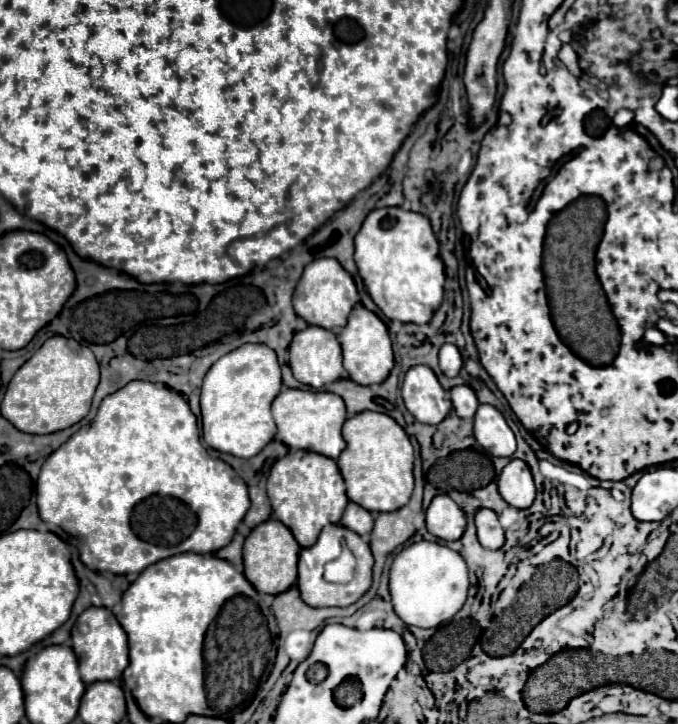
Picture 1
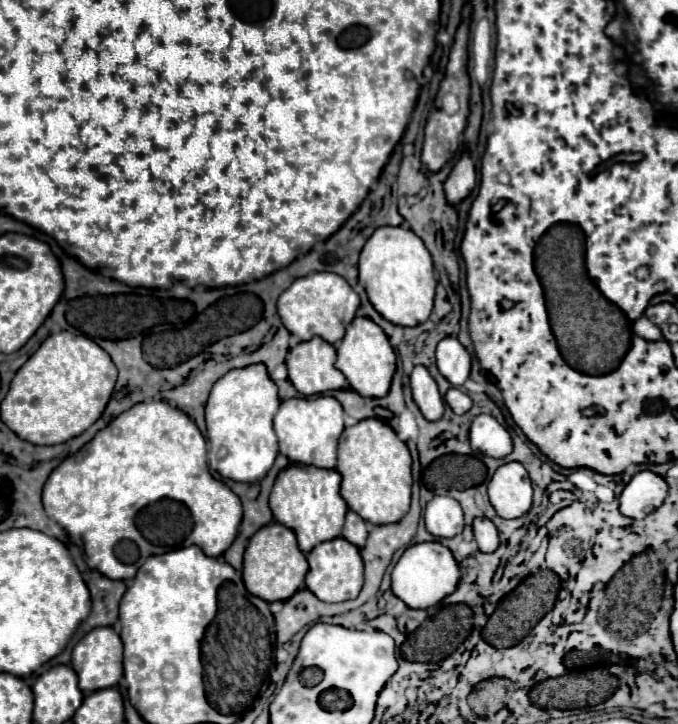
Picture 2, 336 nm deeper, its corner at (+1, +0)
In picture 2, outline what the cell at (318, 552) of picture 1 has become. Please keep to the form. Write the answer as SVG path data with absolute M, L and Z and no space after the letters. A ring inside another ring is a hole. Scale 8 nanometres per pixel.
M336 537L332 541L324 541L316 545L308 555L308 573L306 573L306 587L326 603L340 603L348 599L356 599L362 585L364 585L364 565L360 557L360 549L344 537Z

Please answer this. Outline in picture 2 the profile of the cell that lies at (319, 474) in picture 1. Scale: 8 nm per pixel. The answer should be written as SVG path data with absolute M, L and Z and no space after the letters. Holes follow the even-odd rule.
M288 465L278 473L270 493L270 509L278 523L296 533L302 553L312 551L318 543L340 537L348 511L348 505L340 495L340 479L336 469L320 469L314 465Z

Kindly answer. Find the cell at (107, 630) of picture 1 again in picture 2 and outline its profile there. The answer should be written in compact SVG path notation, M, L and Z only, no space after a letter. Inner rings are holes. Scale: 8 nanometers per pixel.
M94 627L90 633L86 633L74 647L72 667L78 673L78 685L86 693L114 687L122 677L122 639L112 627Z

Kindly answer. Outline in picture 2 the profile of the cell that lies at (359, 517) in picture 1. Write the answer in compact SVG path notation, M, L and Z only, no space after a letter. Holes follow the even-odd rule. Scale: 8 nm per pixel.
M348 511L346 513L346 523L344 523L344 529L342 529L342 537L348 539L352 545L362 547L366 543L366 537L368 537L366 521L358 513Z

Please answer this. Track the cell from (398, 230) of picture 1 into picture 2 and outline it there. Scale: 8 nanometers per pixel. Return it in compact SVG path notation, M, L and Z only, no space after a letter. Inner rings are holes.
M380 227L360 253L360 281L374 309L394 325L416 327L430 317L434 303L434 267L424 241L404 227Z

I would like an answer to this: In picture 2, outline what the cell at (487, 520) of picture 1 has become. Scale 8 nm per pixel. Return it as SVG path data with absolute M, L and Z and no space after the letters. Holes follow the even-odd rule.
M476 517L474 519L474 539L484 553L492 553L498 549L500 539L498 539L498 529L488 517Z

